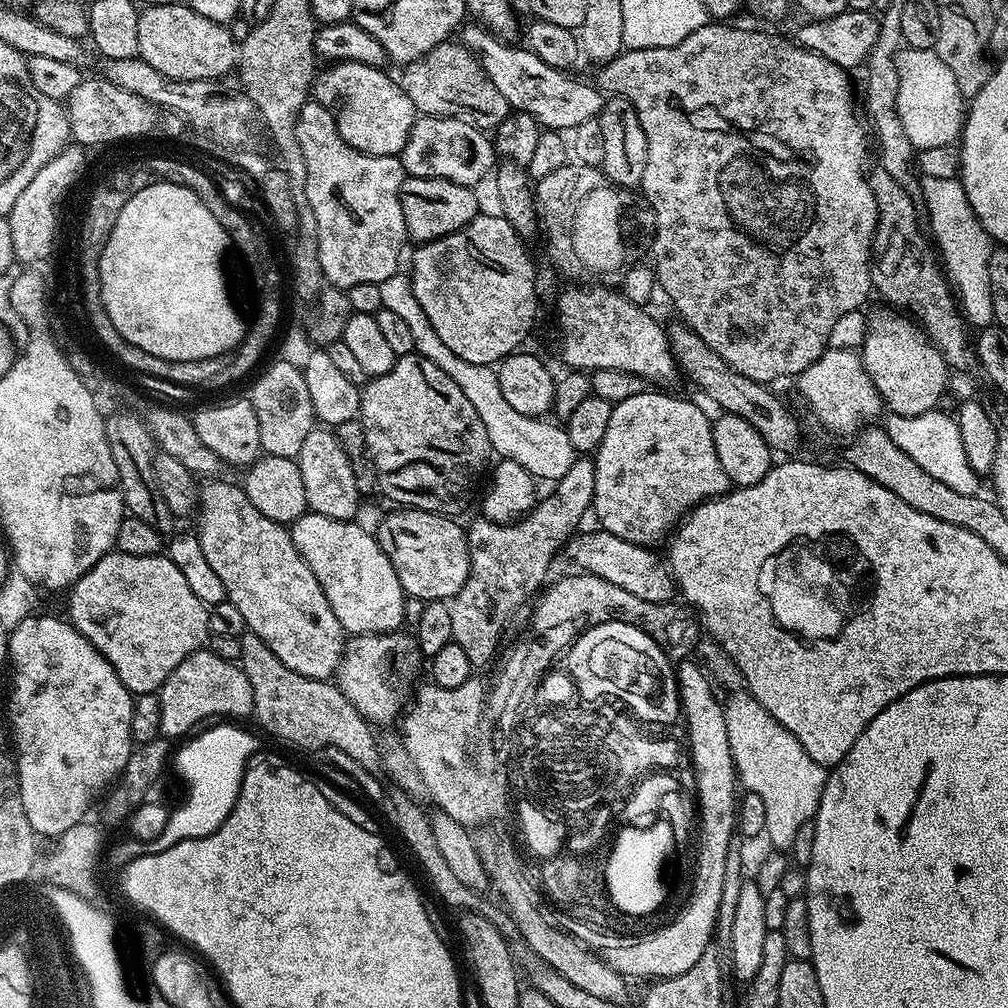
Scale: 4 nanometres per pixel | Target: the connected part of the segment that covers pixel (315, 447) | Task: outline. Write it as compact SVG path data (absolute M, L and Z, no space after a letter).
M314 426L306 439L302 441L302 450L294 458L298 470L302 470L302 483L306 486L306 502L309 509L318 514L326 514L326 518L335 520L352 520L355 517L356 507L362 503L358 486L354 482L354 470L346 450L342 450L342 442L338 442L335 431L324 426Z

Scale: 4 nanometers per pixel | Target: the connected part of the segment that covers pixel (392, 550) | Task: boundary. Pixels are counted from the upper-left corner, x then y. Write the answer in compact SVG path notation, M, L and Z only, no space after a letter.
M403 506L397 507L396 512L392 512L384 521L381 522L377 528L374 528L374 535L378 546L382 546L382 554L386 554L386 558L390 558L390 566L394 566L394 574L398 574L398 582L402 582L402 590L405 597L412 596L419 602L427 602L430 600L442 600L445 602L451 601L452 597L458 594L458 590L462 590L462 586L466 582L466 578L470 574L470 550L468 549L468 533L465 525L459 524L459 519L451 516L441 516L439 512L427 512L426 510L418 510L417 508L405 508Z

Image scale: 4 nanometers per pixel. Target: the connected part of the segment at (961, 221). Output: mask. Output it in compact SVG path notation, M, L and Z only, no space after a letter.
M923 176L919 181L920 194L921 197L924 196L930 218L928 226L945 268L945 275L959 296L961 311L973 327L987 327L994 318L990 284L990 266L996 249L993 238L974 214L973 207L966 198L964 185L959 179Z

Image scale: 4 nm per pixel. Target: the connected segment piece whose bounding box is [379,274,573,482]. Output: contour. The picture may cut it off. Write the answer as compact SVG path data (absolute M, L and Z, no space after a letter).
M407 275L391 276L379 286L382 290L382 308L391 310L395 316L404 319L410 335L414 338L418 355L434 362L438 370L443 370L460 387L462 394L466 394L470 406L478 410L478 418L482 418L482 426L486 426L486 435L490 438L493 453L497 457L516 462L524 467L537 481L560 481L570 470L573 462L573 457L567 451L560 452L560 444L562 448L561 425L556 422L551 424L552 420L548 418L518 414L518 410L511 408L503 397L502 390L498 387L496 368L493 365L466 362L466 358L458 358L458 354L454 354L454 350L450 350L450 346L446 346L446 342L438 338L434 326L430 326L430 318L426 318L422 306L418 306L418 298L414 298L412 282Z

